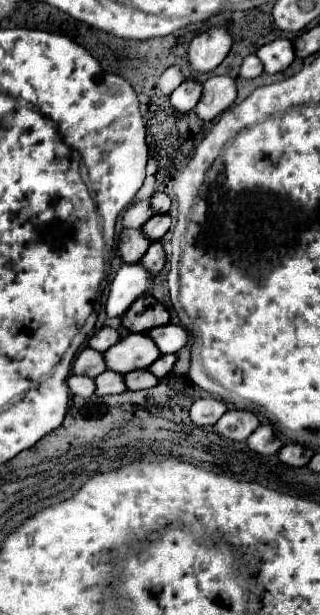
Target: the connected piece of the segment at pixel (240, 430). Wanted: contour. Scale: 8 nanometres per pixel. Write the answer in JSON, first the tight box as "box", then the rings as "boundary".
{"box":[216,409,260,441],"boundary":[[[230,409],[222,415],[222,419],[216,423],[216,431],[232,441],[244,441],[256,427],[260,425],[258,417],[250,411]]]}

